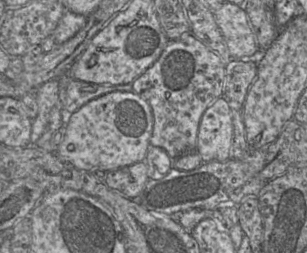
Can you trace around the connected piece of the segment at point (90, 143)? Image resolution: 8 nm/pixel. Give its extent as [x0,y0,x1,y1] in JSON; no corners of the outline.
[57,91,153,172]

